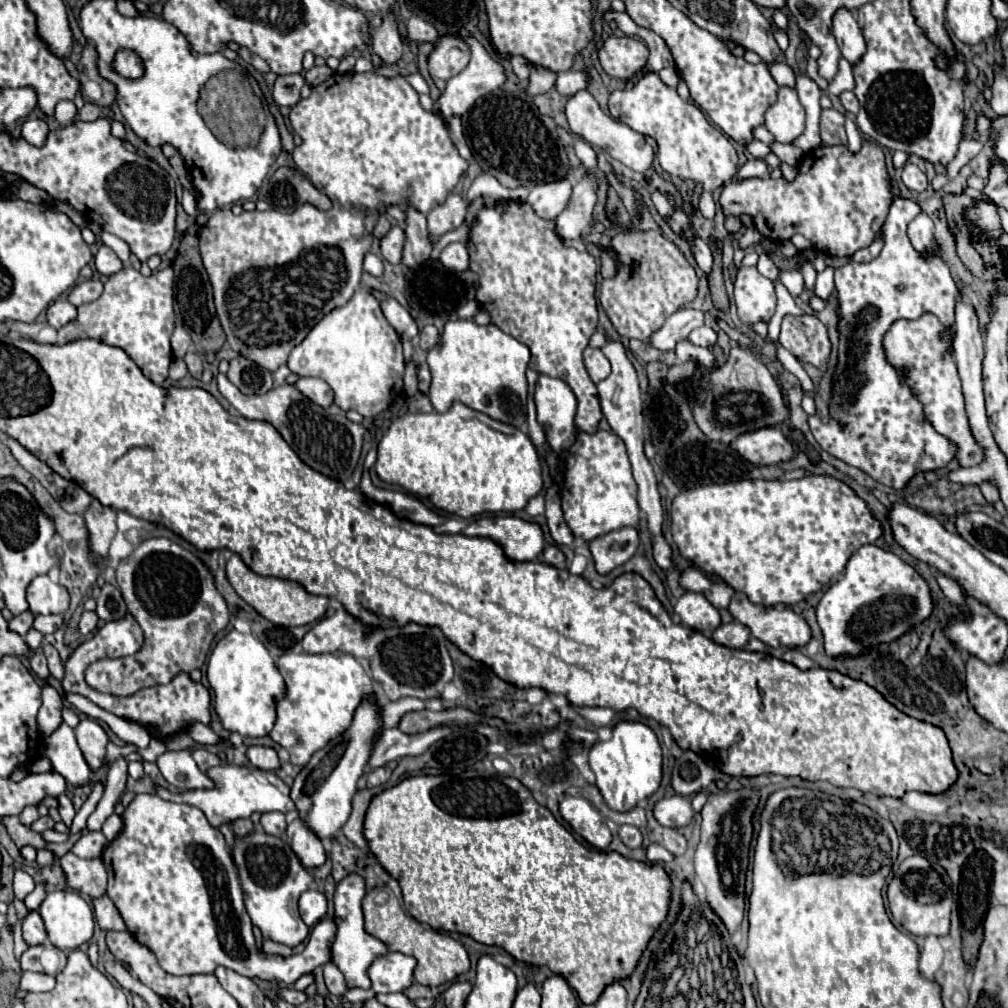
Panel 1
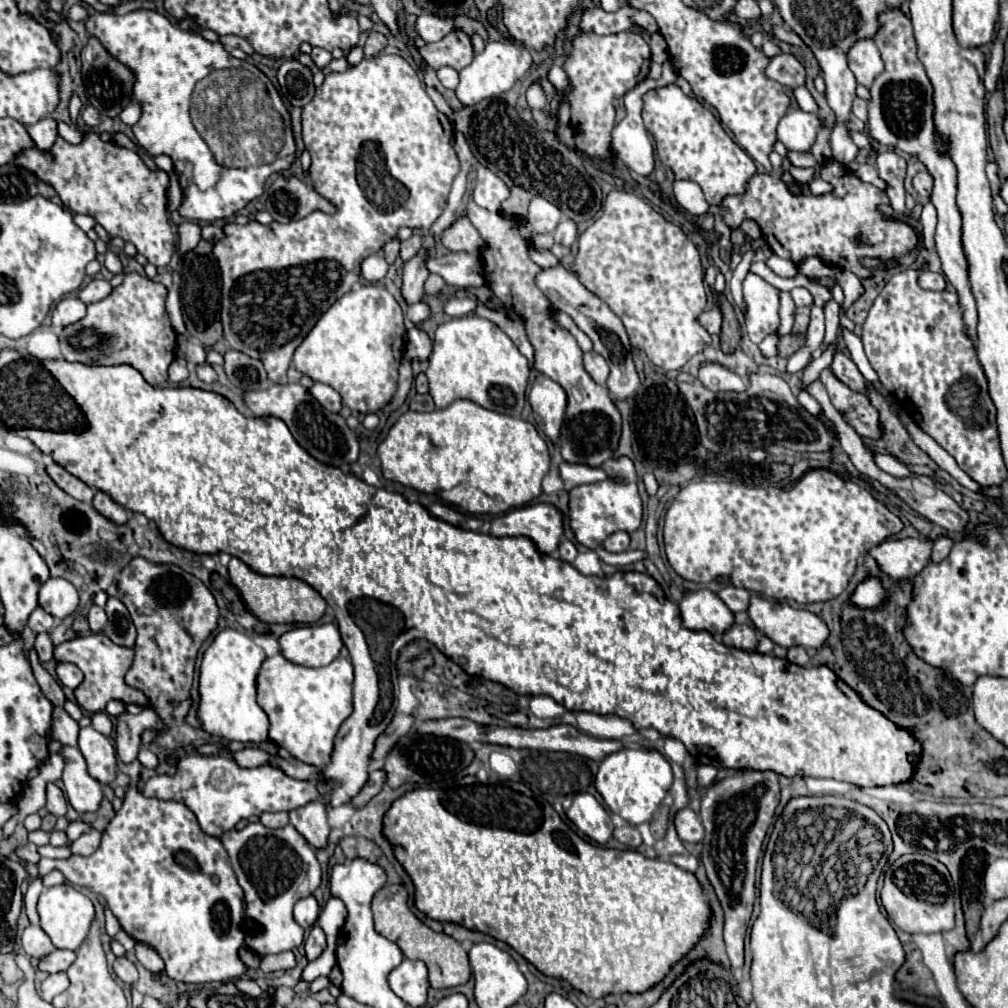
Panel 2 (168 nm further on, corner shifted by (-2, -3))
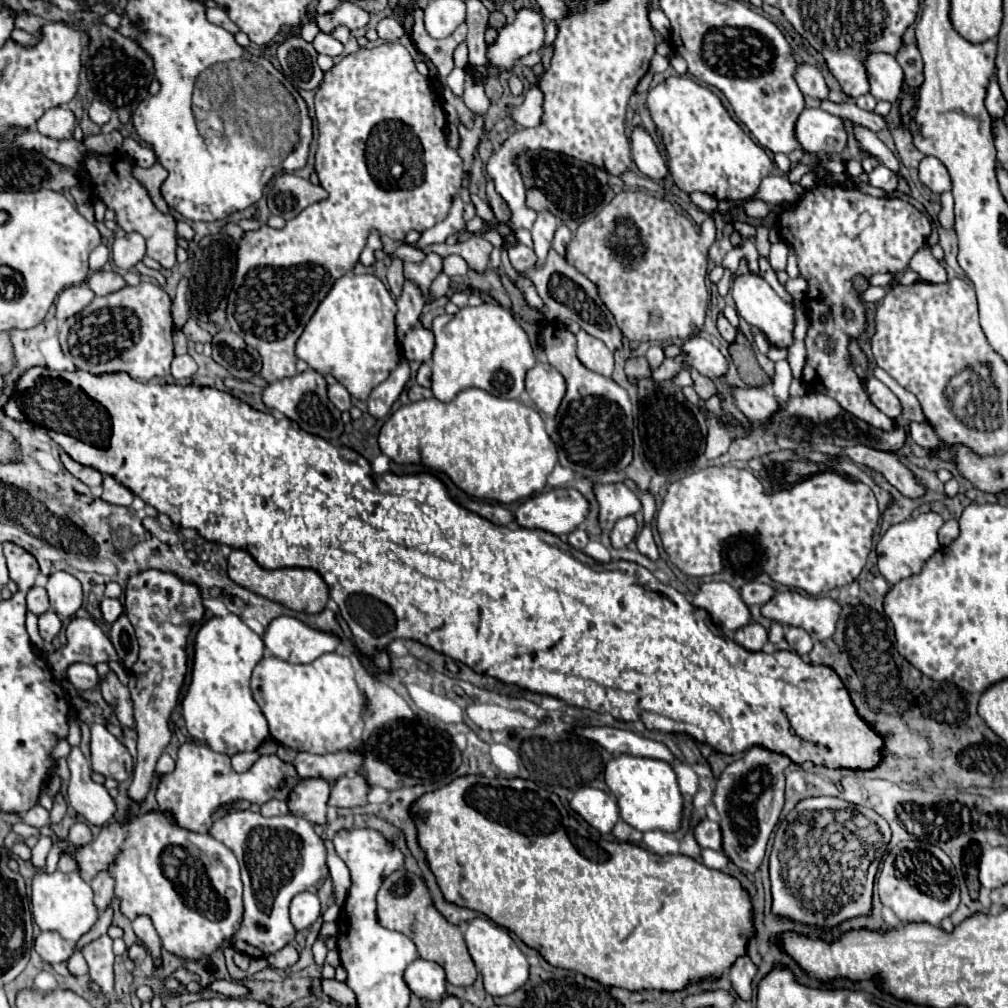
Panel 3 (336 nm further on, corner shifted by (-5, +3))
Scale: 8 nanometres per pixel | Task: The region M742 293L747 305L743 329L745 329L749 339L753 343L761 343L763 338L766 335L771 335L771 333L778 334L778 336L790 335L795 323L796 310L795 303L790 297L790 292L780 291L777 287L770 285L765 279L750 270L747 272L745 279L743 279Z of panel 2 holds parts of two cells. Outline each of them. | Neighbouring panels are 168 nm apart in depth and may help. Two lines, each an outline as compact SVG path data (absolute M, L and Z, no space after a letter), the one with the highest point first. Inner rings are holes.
M750 270L743 279L742 293L747 305L743 329L749 339L759 344L766 335L777 334L780 290Z
M780 291L780 308L779 318L780 324L778 327L778 336L790 335L795 323L796 306L793 299L790 297L790 292Z

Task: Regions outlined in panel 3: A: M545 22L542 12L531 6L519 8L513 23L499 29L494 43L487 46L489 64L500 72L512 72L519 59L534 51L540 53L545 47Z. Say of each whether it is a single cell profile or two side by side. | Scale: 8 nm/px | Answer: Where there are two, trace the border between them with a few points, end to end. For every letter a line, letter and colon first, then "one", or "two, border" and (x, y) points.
A: one

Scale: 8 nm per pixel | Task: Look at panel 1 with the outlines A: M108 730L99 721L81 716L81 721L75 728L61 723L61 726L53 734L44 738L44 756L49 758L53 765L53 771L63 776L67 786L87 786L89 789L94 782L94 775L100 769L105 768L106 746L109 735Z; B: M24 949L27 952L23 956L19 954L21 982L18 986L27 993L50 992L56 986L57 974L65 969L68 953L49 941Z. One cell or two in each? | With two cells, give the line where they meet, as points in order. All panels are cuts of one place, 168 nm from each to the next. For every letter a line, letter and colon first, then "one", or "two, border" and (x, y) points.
A: two, border (74, 728), (78, 747), (88, 767), (94, 774)
B: two, border (21, 972), (23, 970), (30, 970), (55, 977)

